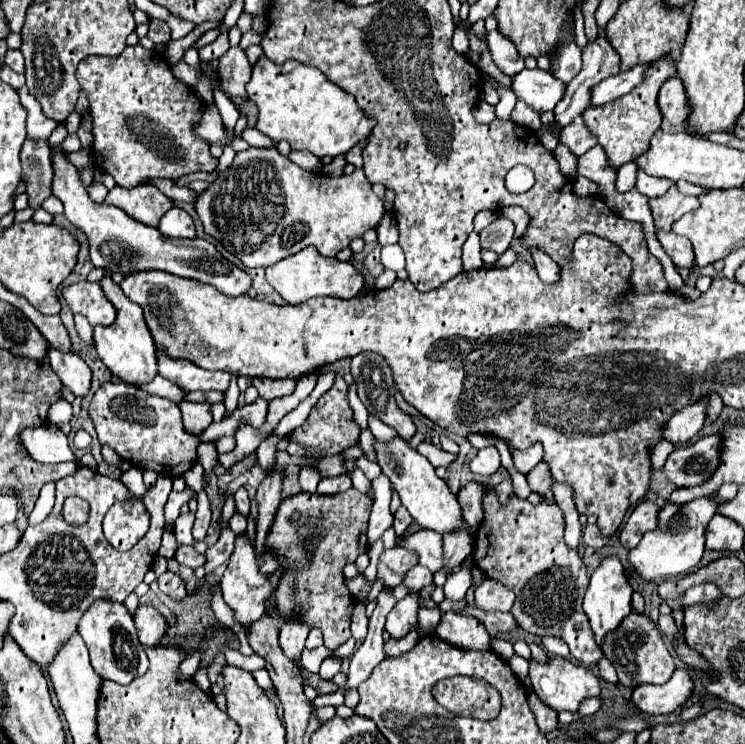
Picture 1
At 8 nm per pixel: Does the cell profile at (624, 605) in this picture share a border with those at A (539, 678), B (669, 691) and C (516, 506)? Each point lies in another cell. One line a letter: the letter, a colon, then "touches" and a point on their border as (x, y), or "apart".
A: apart
B: apart
C: touches (589, 622)

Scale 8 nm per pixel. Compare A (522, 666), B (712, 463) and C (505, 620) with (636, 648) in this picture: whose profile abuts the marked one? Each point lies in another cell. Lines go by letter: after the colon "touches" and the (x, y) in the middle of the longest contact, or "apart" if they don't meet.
A: apart
B: apart
C: apart

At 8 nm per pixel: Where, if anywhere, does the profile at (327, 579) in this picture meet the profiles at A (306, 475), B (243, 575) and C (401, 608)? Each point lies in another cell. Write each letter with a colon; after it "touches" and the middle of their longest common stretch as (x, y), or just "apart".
A: touches (308, 492)
B: touches (277, 582)
C: apart

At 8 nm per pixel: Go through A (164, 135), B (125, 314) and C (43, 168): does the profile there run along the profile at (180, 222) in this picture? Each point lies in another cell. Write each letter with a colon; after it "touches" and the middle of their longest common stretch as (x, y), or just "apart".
A: apart
B: apart
C: apart

